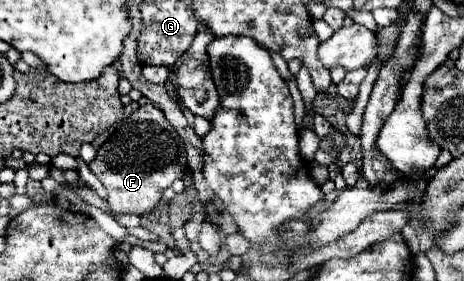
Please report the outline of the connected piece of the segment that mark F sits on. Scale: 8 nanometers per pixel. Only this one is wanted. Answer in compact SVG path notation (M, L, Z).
M144 104L132 112L98 148L96 158L88 164L104 184L108 198L106 202L118 214L146 214L160 202L162 190L168 188L176 178L182 178L186 164L184 142L178 132L170 126L164 112L154 104Z

